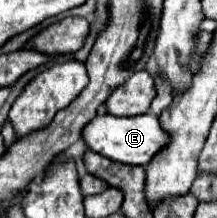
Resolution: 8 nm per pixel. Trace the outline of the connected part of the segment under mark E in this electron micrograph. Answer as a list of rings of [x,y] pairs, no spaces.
[[[146,113],[146,115],[138,115],[138,117],[114,117],[114,115],[98,115],[94,117],[82,131],[82,137],[86,141],[86,145],[112,159],[118,163],[126,163],[126,165],[146,165],[150,163],[150,159],[160,151],[160,147],[170,143],[170,135],[160,127],[158,117]]]

